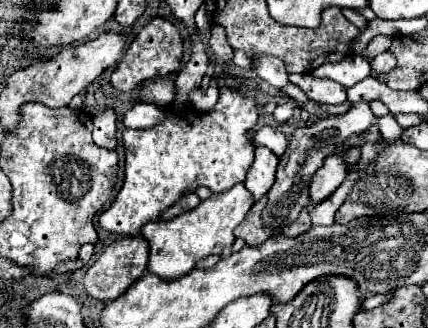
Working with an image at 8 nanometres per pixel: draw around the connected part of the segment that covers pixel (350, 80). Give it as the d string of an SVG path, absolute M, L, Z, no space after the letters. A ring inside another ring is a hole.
M349 54L345 60L337 62L337 64L323 64L321 68L317 68L311 74L321 76L321 78L331 78L331 80L339 82L341 86L349 88L369 76L369 62L357 54Z

